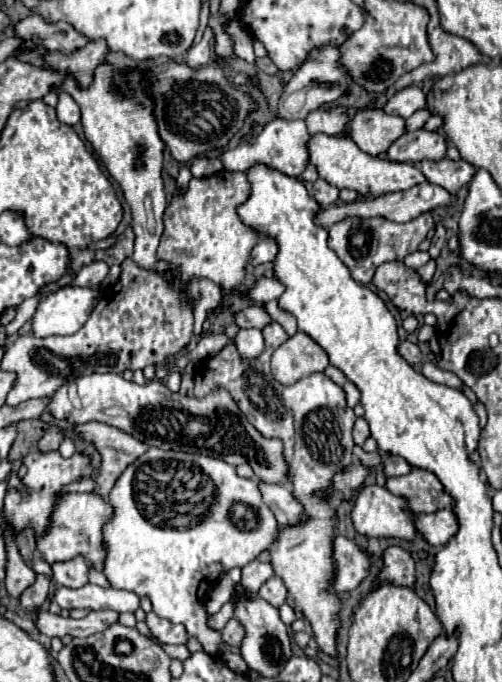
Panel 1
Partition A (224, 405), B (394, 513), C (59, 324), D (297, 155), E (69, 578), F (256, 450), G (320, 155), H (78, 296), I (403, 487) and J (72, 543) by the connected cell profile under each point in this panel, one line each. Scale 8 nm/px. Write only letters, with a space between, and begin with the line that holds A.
A F
B
C H
D
E
G
I
J

